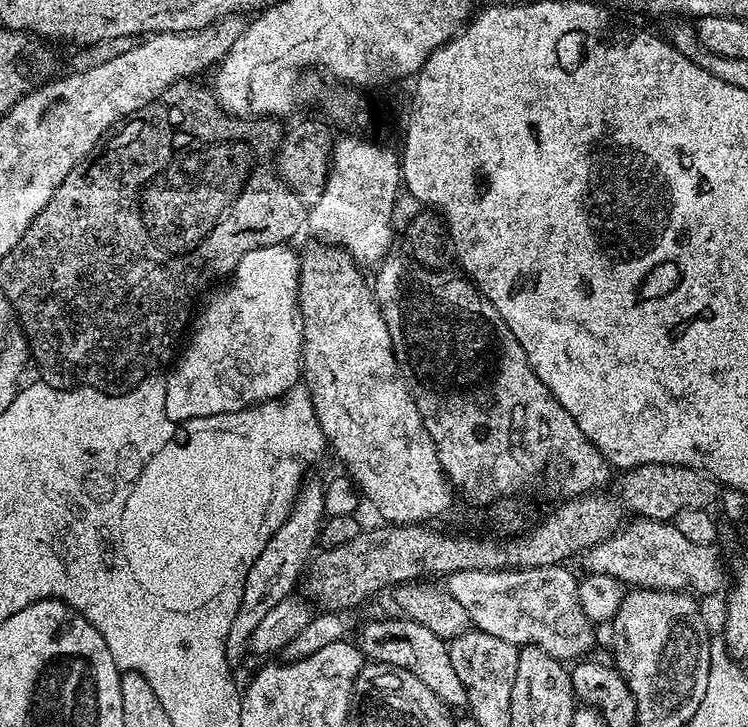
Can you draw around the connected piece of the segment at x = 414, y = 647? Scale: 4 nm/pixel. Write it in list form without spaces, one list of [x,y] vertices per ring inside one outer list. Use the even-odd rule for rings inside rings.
[[[407,618],[399,619],[368,620],[365,624],[363,621],[358,628],[360,651],[369,661],[386,663],[411,672],[450,709],[467,709],[466,686],[462,686],[462,678],[458,678],[458,673],[454,670],[454,662],[450,662],[450,650],[445,640],[438,638],[438,634],[433,634],[431,630],[426,630],[426,626],[422,626],[422,622],[414,622]]]

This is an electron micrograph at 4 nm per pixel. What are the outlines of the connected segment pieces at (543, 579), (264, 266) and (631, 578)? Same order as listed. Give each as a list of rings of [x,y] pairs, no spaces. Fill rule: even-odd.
[[[551,564],[541,568],[518,568],[487,572],[486,570],[458,570],[446,576],[446,590],[466,610],[469,625],[475,631],[494,634],[494,638],[502,638],[502,642],[510,642],[517,646],[533,644],[546,654],[550,654],[561,662],[576,662],[585,655],[584,652],[592,644],[593,625],[586,618],[578,602],[578,576],[564,564]]]
[[[280,244],[277,248],[254,250],[252,256],[247,256],[244,259],[244,264],[239,264],[236,280],[231,280],[229,288],[222,290],[220,296],[215,296],[212,299],[212,304],[208,304],[208,312],[204,312],[204,320],[200,320],[200,329],[196,332],[196,340],[189,340],[188,344],[183,345],[174,367],[167,373],[164,381],[164,412],[170,419],[179,422],[190,418],[206,418],[210,414],[237,412],[243,408],[249,408],[251,404],[260,404],[263,400],[273,400],[275,396],[280,396],[286,390],[301,383],[304,327],[300,317],[300,256],[294,249],[296,248],[287,244]]]
[[[632,518],[610,538],[583,553],[582,560],[589,573],[614,576],[628,586],[658,588],[662,592],[687,590],[703,598],[725,591],[724,564],[716,557],[716,551],[713,546],[694,546],[694,542],[678,534],[675,523]]]

